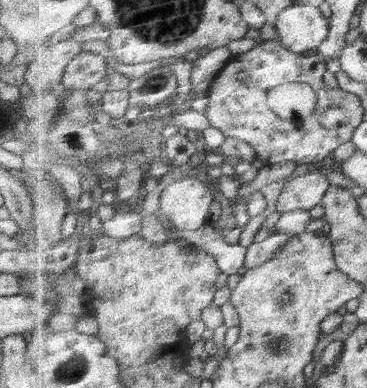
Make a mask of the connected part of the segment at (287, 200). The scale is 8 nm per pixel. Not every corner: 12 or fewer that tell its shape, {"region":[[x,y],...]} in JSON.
{"region":[[326,173],[289,179],[277,211],[314,209],[332,182]]}

